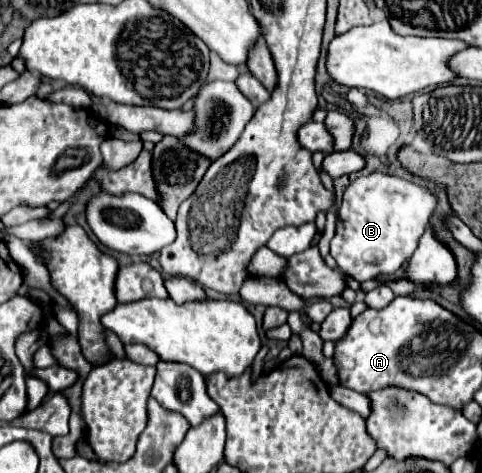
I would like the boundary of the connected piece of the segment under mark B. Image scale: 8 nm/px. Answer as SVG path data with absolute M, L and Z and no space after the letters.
M383 172L359 176L343 194L337 230L331 240L331 256L345 274L359 282L395 274L415 252L419 234L427 228L435 208L437 196L427 186Z

